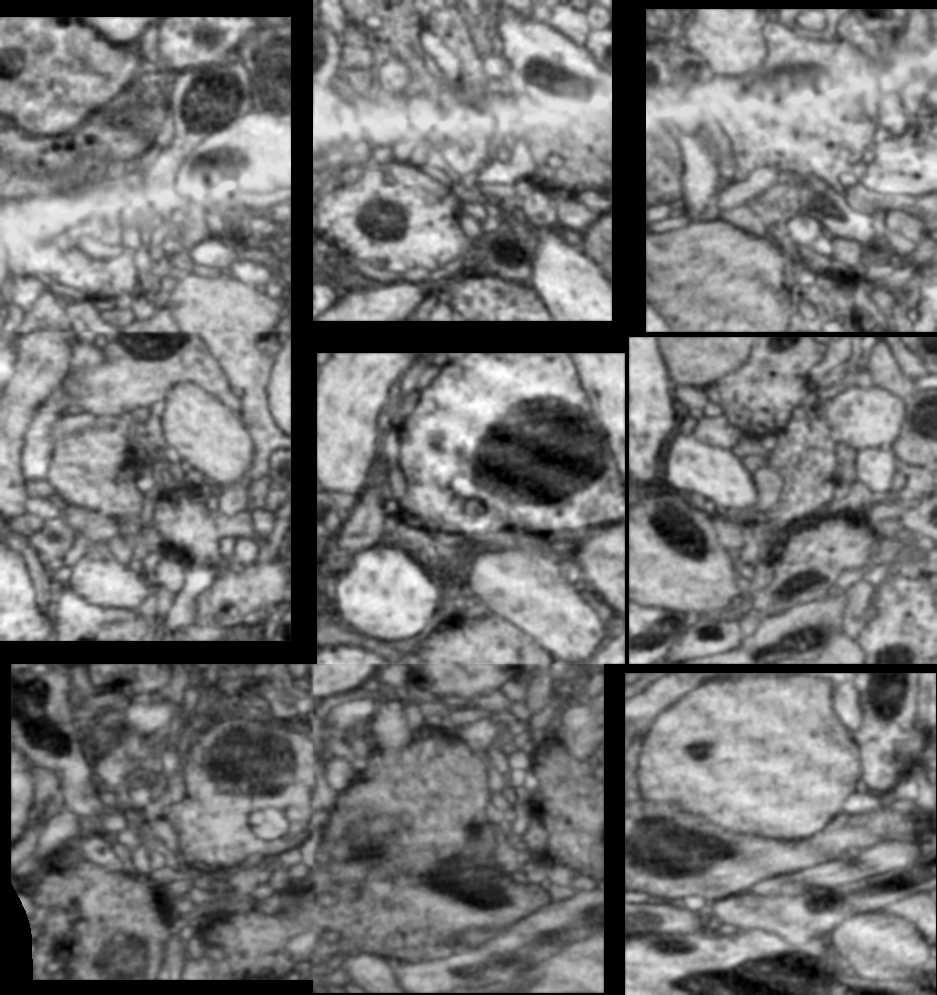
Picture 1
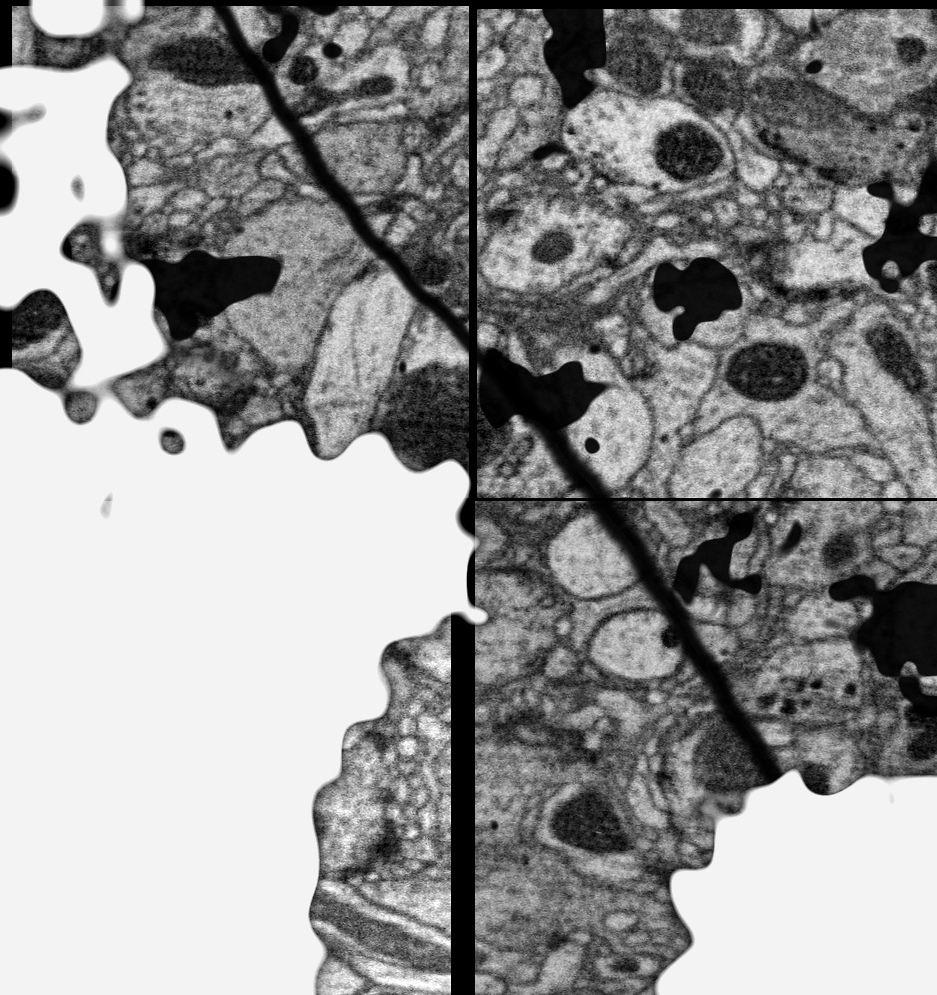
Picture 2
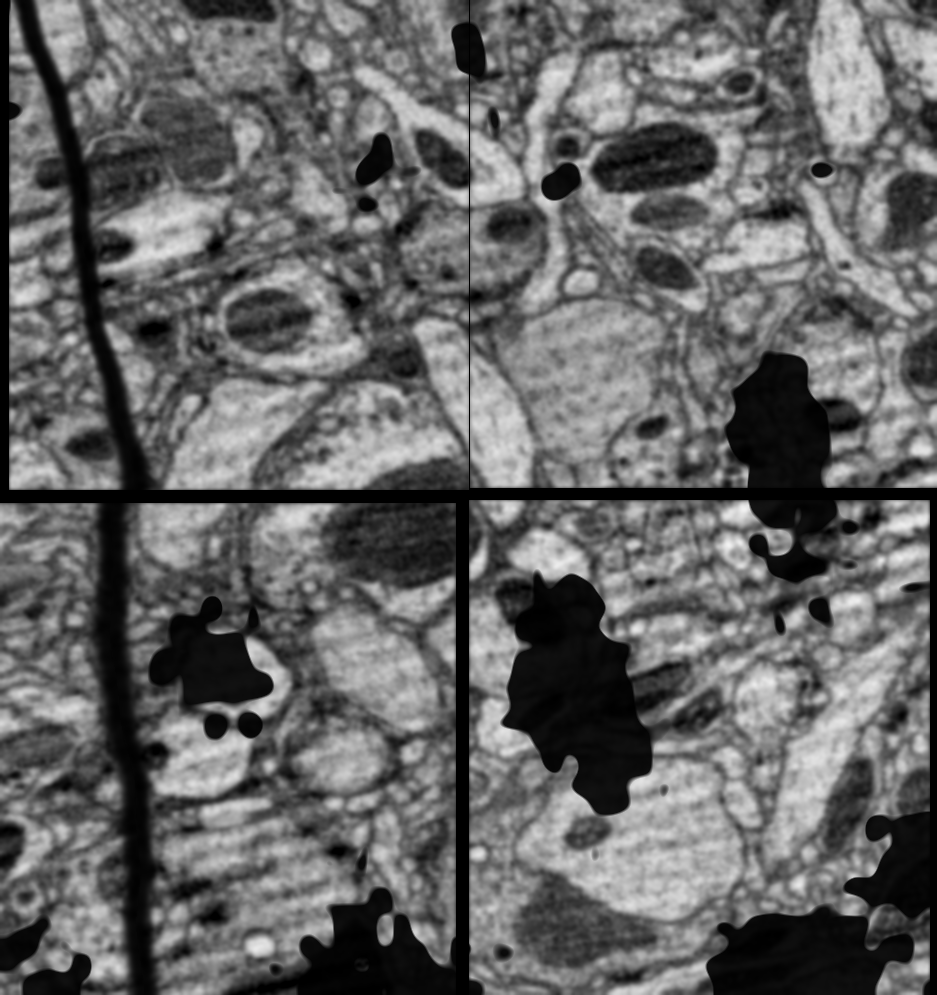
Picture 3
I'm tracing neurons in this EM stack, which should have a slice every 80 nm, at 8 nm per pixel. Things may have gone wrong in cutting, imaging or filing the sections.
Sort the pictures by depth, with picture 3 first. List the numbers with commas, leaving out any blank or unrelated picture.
3, 1, 2

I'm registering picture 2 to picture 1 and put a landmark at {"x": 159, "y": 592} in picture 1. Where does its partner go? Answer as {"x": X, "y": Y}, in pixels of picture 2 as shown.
{"x": 756, "y": 627}

